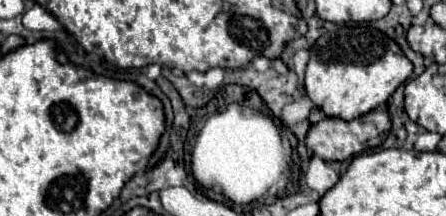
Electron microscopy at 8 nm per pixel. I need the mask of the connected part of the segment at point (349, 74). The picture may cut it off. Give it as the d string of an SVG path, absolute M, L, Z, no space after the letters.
M347 23L321 35L311 47L311 59L305 71L305 93L325 115L351 121L387 103L395 89L411 79L411 75L413 63L391 37L365 23Z

